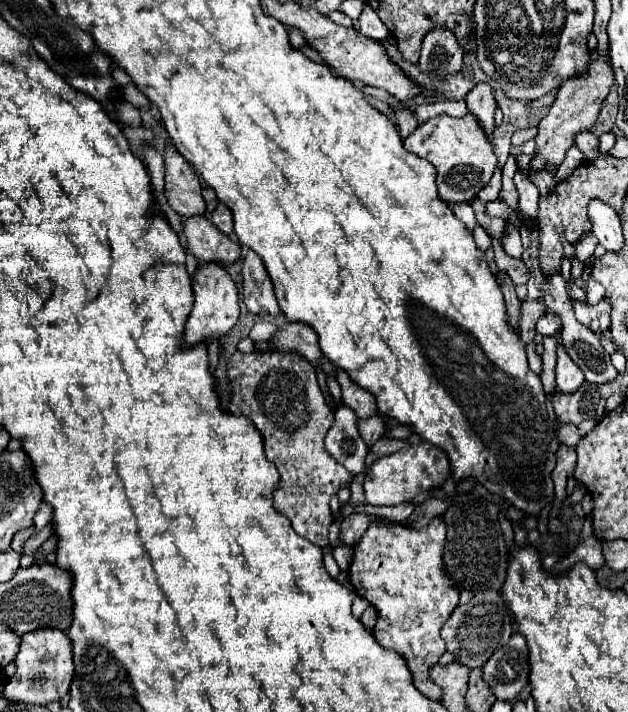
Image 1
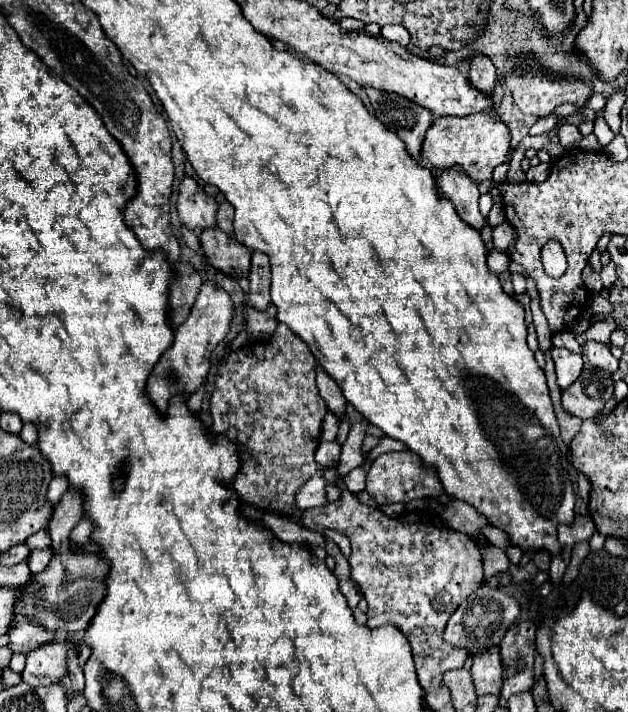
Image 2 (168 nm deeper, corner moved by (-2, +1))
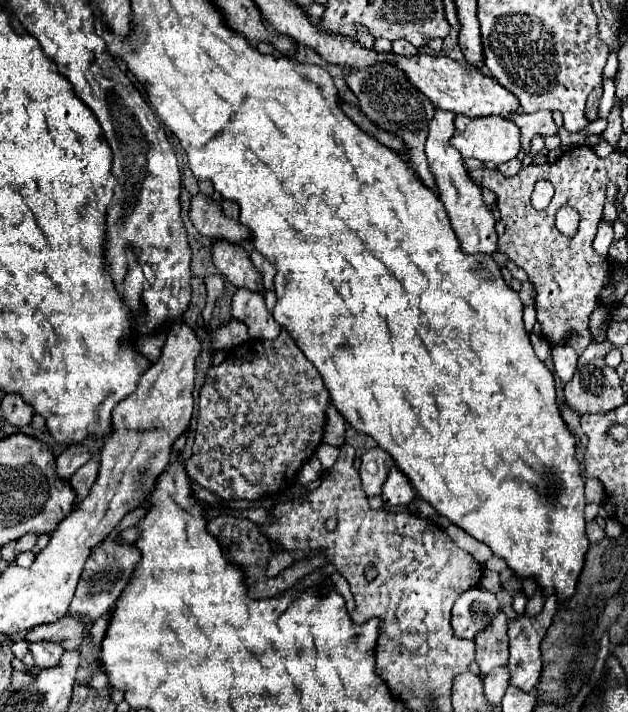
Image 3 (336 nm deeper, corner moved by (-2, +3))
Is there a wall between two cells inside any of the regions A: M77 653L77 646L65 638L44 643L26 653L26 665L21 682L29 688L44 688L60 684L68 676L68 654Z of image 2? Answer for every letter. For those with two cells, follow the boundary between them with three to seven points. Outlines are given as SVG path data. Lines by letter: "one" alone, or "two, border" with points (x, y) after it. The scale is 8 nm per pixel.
A: one

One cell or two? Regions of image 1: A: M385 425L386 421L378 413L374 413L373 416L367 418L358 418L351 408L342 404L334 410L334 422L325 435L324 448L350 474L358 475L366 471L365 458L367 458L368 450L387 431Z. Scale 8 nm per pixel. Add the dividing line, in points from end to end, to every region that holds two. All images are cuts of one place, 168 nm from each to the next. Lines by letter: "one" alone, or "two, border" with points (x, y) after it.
A: two, border (358, 418), (356, 420), (356, 428), (368, 449)

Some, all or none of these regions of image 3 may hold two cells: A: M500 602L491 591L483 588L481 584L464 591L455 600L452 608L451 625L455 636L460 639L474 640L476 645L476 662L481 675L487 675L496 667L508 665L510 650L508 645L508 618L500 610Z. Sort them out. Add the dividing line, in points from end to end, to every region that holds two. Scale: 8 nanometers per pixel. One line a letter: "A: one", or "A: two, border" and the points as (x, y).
A: two, border (499, 609), (489, 622), (473, 637), (474, 639)

